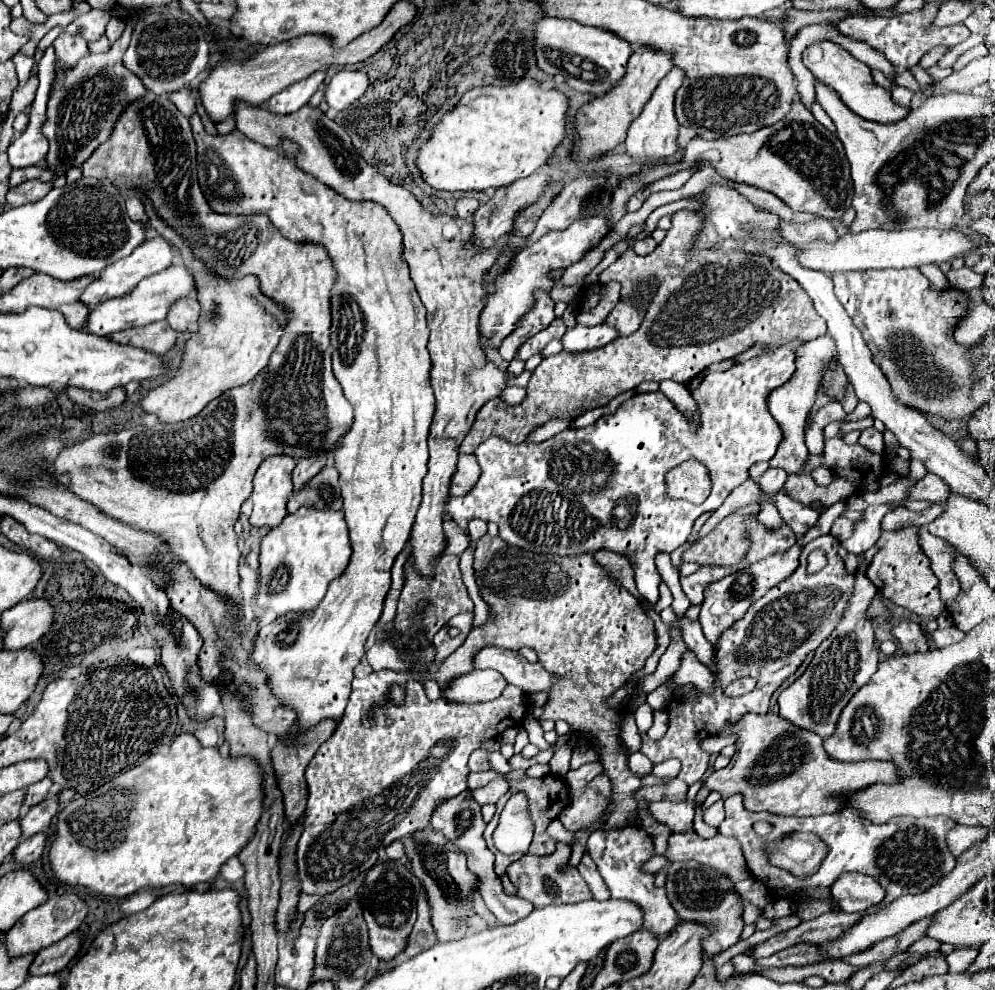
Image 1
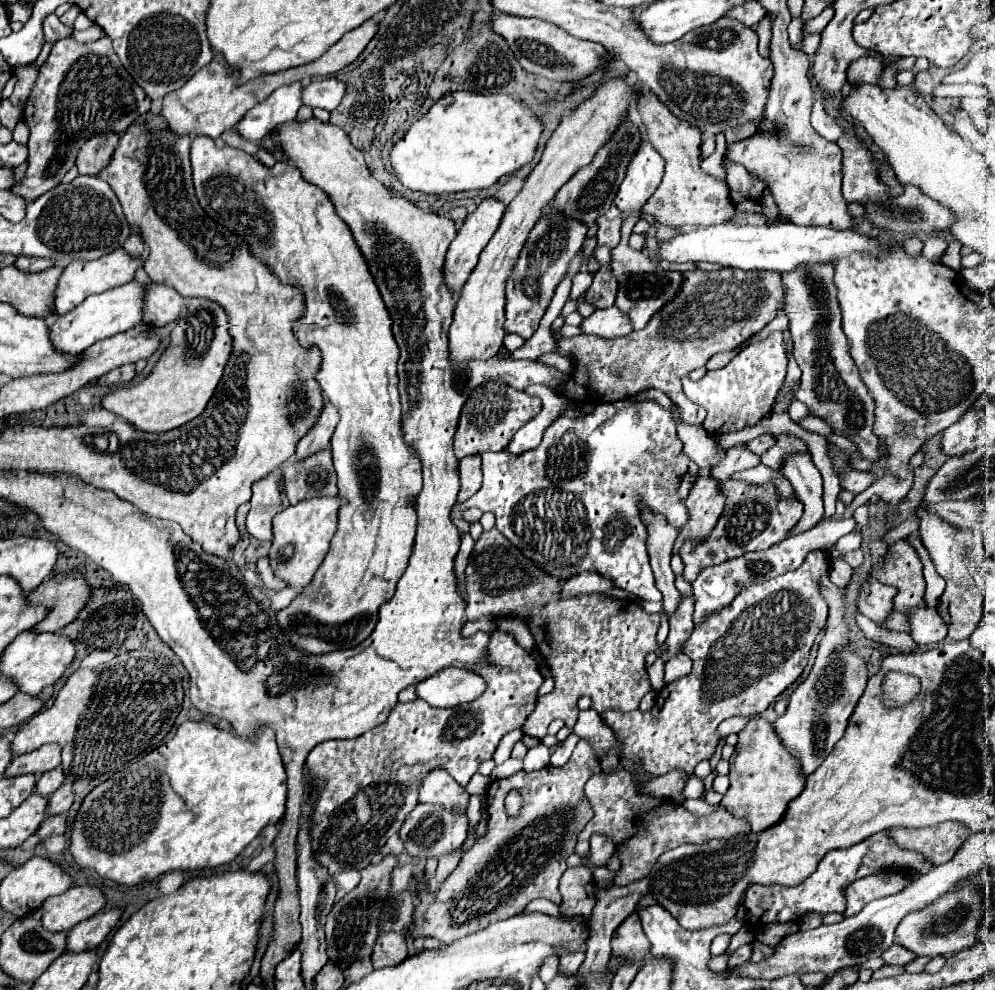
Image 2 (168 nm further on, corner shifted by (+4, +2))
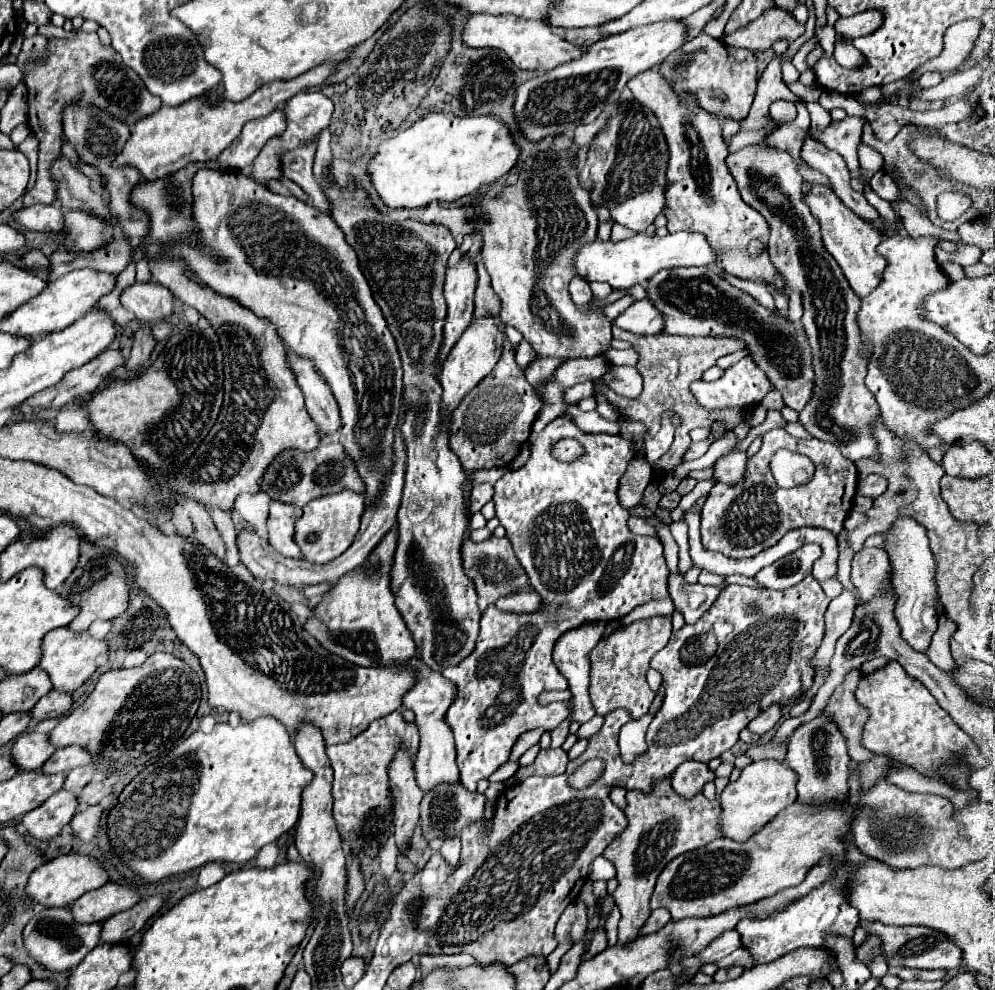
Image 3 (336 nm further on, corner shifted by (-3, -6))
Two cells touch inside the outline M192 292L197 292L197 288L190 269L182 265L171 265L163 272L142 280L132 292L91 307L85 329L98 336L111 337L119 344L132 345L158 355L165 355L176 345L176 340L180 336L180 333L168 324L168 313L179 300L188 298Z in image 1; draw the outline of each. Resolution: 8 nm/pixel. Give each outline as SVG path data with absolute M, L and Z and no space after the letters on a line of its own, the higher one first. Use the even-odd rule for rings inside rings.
M169 266L163 272L142 280L132 292L105 300L101 304L91 307L90 316L86 323L86 331L98 335L111 337L114 332L127 328L143 327L148 324L167 319L172 307L182 298L188 298L192 292L197 292L196 280L186 266Z
M165 319L147 326L127 328L127 330L114 332L111 338L119 344L132 345L158 355L165 355L176 345L179 336L180 333L174 330Z

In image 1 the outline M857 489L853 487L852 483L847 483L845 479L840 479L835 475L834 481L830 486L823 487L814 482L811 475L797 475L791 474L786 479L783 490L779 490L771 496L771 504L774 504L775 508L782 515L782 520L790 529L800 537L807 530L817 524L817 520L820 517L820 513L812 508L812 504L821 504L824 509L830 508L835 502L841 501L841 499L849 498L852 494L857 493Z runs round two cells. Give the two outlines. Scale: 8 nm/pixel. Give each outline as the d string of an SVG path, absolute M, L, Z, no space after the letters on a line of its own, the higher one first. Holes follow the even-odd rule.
M791 474L783 487L783 492L800 504L812 507L812 504L818 503L824 509L830 508L841 499L849 498L857 491L852 483L847 483L837 475L830 486L823 487L814 482L811 475Z
M779 490L771 496L771 504L774 504L775 508L778 509L784 523L790 526L797 537L815 526L821 515L814 508L804 506L800 502L789 498L783 490Z

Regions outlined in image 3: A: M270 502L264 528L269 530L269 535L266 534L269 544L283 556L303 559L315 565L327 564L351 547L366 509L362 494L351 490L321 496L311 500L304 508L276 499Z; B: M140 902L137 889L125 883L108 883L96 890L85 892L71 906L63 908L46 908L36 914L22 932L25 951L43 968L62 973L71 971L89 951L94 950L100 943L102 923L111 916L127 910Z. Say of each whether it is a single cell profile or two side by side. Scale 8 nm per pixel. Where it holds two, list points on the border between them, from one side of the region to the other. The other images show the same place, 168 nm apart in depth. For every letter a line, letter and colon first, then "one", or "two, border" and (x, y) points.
A: two, border (302, 508), (301, 515), (293, 523), (293, 541), (299, 548), (302, 558)
B: two, border (70, 910), (71, 917), (78, 923), (98, 922), (101, 924)

